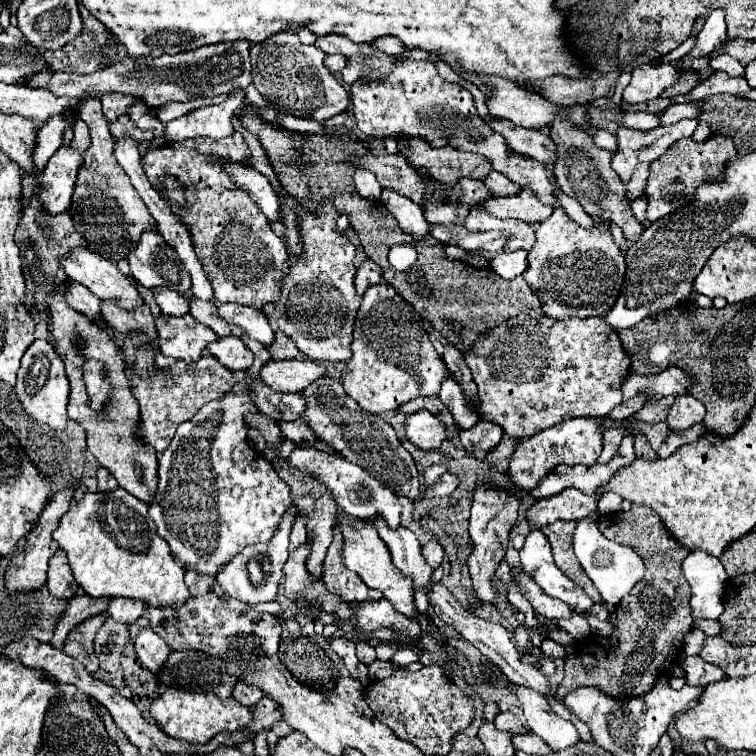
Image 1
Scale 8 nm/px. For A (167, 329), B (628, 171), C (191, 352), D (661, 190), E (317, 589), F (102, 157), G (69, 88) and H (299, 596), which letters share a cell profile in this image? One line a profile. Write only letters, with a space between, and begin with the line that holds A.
A C
B
D
E H
F
G

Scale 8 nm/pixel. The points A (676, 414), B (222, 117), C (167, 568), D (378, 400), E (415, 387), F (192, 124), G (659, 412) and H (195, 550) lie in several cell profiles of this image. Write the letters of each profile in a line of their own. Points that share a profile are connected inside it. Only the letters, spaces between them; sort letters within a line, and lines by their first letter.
A
B F
C
D E
G
H

